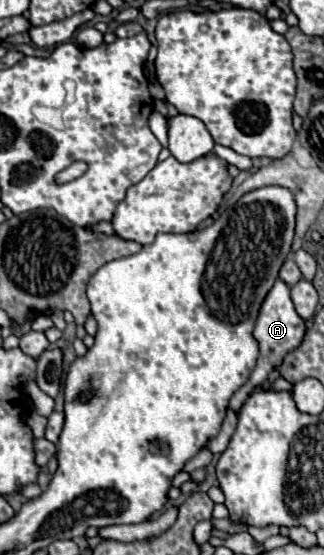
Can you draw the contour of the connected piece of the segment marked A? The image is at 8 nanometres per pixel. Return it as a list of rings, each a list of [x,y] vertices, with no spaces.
[[[277,280],[275,286],[273,286],[273,290],[267,294],[267,298],[265,298],[265,302],[263,302],[263,306],[261,306],[261,310],[259,310],[259,318],[257,318],[257,324],[255,324],[255,330],[253,330],[253,336],[255,336],[255,340],[259,342],[259,348],[261,348],[261,356],[259,356],[257,366],[255,366],[251,378],[247,380],[247,384],[241,386],[241,388],[233,394],[233,398],[231,398],[231,402],[229,402],[229,408],[231,408],[233,412],[239,412],[241,404],[245,402],[245,398],[249,396],[249,392],[251,392],[255,386],[263,384],[273,368],[279,368],[281,358],[283,358],[289,350],[293,350],[293,348],[297,348],[297,346],[301,344],[303,334],[305,334],[305,322],[303,322],[303,320],[299,318],[299,314],[295,312],[295,306],[293,306],[293,302],[291,302],[291,288],[289,288],[285,282]]]

